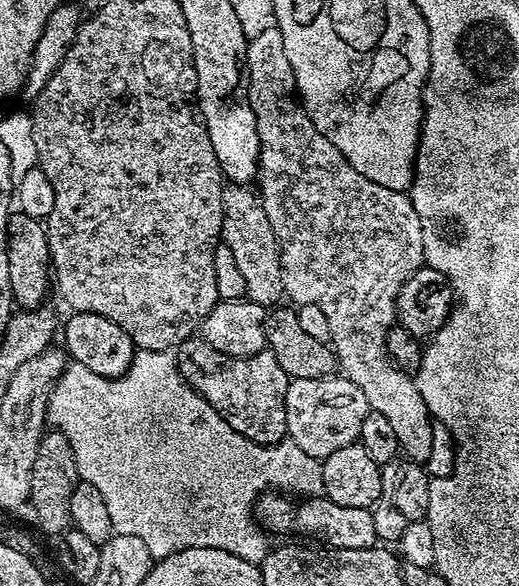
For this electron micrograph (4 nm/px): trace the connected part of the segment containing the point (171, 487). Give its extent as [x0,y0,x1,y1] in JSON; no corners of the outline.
[49,350,322,561]

